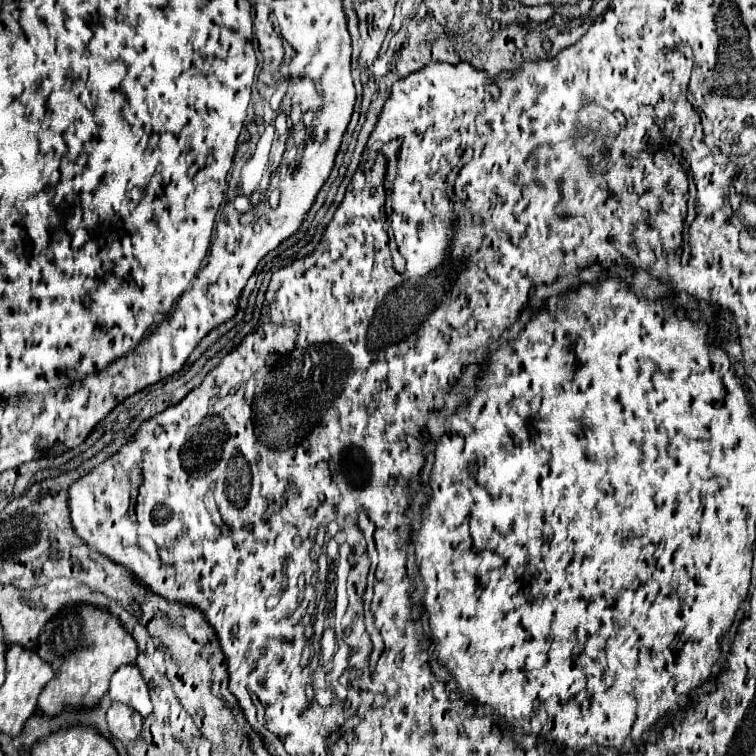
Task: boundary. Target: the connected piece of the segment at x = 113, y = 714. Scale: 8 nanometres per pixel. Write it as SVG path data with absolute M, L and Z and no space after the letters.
M111 703L109 711L107 711L107 725L109 725L109 731L113 733L113 737L121 739L123 743L129 743L129 741L137 739L137 735L141 733L143 717L129 705Z

